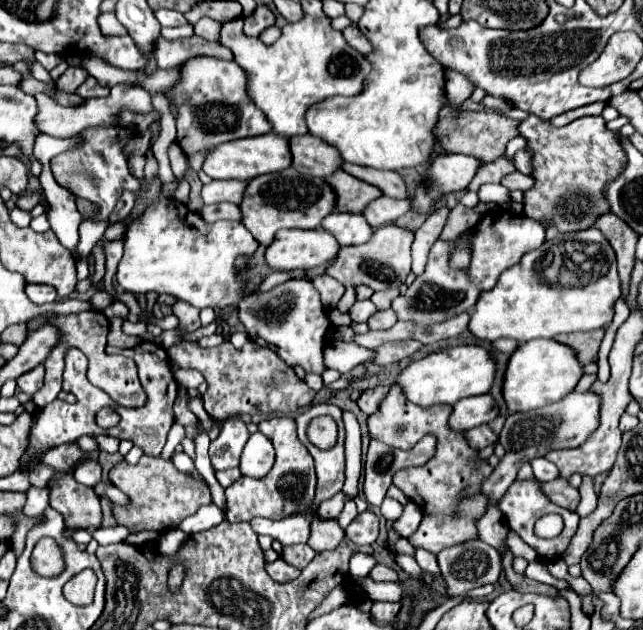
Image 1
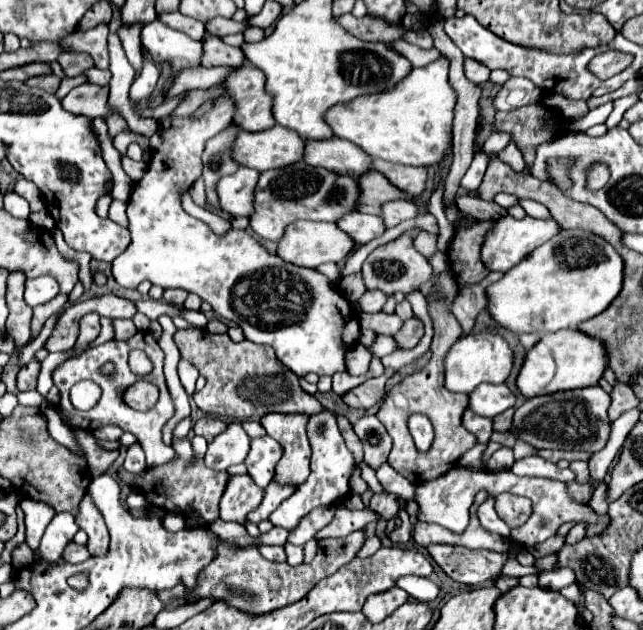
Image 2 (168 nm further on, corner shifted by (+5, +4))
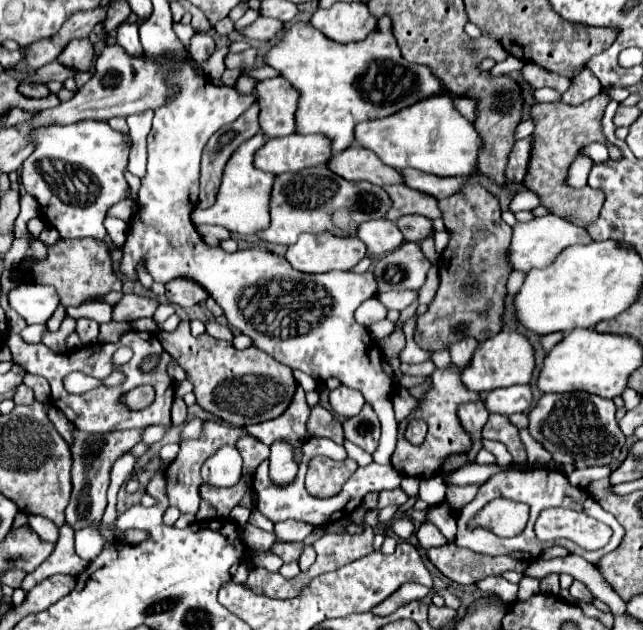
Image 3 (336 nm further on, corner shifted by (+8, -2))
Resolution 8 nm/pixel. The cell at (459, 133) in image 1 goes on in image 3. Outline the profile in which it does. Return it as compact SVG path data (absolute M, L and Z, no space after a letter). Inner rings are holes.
M600 93L592 99L585 101L582 105L566 105L566 103L536 103L532 109L532 121L536 123L534 129L534 149L532 159L528 167L528 175L524 179L524 185L532 191L536 191L542 197L542 205L548 207L552 213L566 217L578 227L588 227L594 223L600 215L605 195L600 189L593 189L590 186L574 189L564 185L566 171L570 163L574 161L578 149L590 145L590 143L606 143L610 149L610 159L618 161L622 159L622 151L616 146L608 143L600 131L600 117L604 111L604 105L611 100L608 95Z

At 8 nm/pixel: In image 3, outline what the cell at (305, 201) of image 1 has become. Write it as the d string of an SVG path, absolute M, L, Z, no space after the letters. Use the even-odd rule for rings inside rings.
M314 167L300 173L282 173L276 175L272 191L272 203L270 203L272 223L266 231L260 233L260 237L270 243L292 245L296 243L300 233L322 235L330 231L338 235L336 231L342 231L344 237L356 235L360 223L368 219L382 219L390 211L390 207L392 201L382 187L368 181L366 183L348 181L332 173L328 167Z

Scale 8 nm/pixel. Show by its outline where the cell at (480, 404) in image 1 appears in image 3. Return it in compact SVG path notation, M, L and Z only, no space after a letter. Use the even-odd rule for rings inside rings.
M514 385L504 387L488 393L486 409L490 413L512 415L512 413L526 413L532 403L532 389L530 385Z

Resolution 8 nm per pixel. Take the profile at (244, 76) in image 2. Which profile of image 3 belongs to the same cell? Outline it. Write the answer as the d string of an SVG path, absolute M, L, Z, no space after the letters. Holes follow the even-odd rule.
M284 77L260 81L256 101L260 103L260 127L268 139L286 137L296 131L294 113L300 93Z

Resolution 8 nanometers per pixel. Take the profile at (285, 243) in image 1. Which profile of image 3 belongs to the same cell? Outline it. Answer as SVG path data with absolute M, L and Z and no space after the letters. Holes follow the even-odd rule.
M300 235L300 239L288 247L288 263L302 273L328 273L334 269L352 269L364 257L368 249L358 239L340 239L334 235Z

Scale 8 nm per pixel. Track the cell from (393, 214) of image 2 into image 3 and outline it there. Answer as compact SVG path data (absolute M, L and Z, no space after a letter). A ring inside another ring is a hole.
M406 215L396 223L400 223L400 231L404 231L404 239L414 243L424 241L434 231L432 219L424 219L422 215Z

